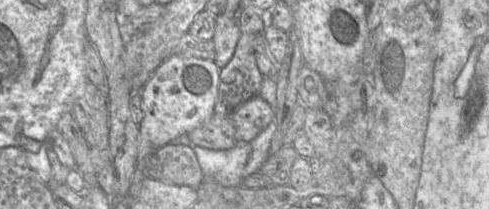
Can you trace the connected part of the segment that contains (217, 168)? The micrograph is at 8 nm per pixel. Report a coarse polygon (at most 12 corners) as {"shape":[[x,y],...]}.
{"shape":[[273,120],[251,141],[227,150],[195,145],[180,135],[190,147],[205,181],[242,186],[269,156]]}

